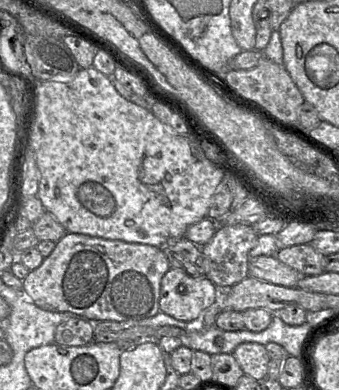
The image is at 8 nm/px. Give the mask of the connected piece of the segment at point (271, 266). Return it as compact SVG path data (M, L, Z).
M275 255L249 257L248 273L251 277L285 287L296 287L298 281L306 276L280 262Z

